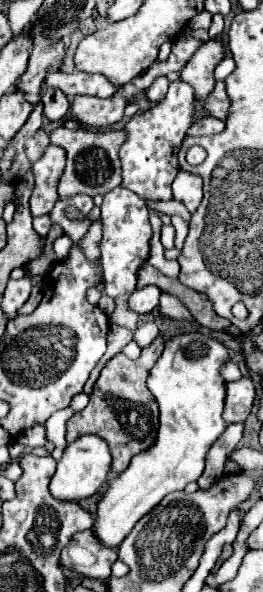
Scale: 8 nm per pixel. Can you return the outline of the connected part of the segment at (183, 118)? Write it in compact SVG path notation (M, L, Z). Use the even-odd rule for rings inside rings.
M178 81L170 83L170 89L162 103L142 113L136 113L128 123L128 141L120 149L122 159L122 187L134 191L142 199L172 199L172 181L178 175L178 151L188 125L192 125L194 111L190 111L194 105L194 89L192 85Z

